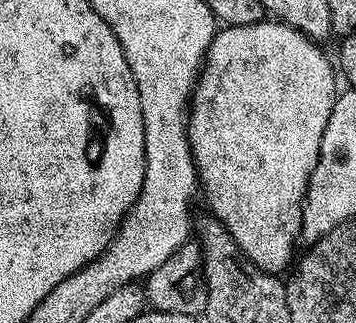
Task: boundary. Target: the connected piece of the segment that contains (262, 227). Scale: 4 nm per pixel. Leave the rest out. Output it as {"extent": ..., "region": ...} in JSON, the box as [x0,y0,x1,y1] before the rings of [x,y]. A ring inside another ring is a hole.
{"extent":[189,19,339,274],"region":[[[266,19],[250,25],[227,25],[218,28],[216,35],[213,36],[213,42],[205,56],[205,63],[197,77],[197,85],[193,89],[189,111],[189,146],[197,168],[200,192],[203,197],[205,193],[205,201],[209,204],[208,212],[221,220],[223,227],[231,235],[231,239],[235,239],[235,243],[241,248],[243,256],[251,263],[255,263],[255,267],[259,267],[264,273],[284,274],[294,260],[293,248],[299,245],[301,236],[301,212],[305,192],[309,186],[311,171],[319,159],[319,143],[323,143],[323,131],[327,131],[327,119],[331,119],[331,111],[339,96],[339,88],[337,89],[336,83],[333,82],[335,69],[331,64],[330,54],[328,57],[321,48],[318,42],[312,41],[299,30],[292,29],[276,19]]]}

